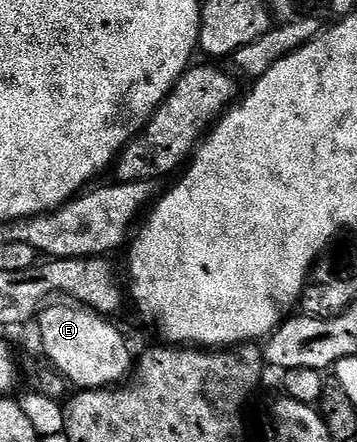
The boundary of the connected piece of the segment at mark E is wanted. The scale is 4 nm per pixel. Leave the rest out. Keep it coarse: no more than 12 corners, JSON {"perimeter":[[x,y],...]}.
{"perimeter":[[59,300],[38,315],[44,356],[72,387],[126,382],[114,321]]}

